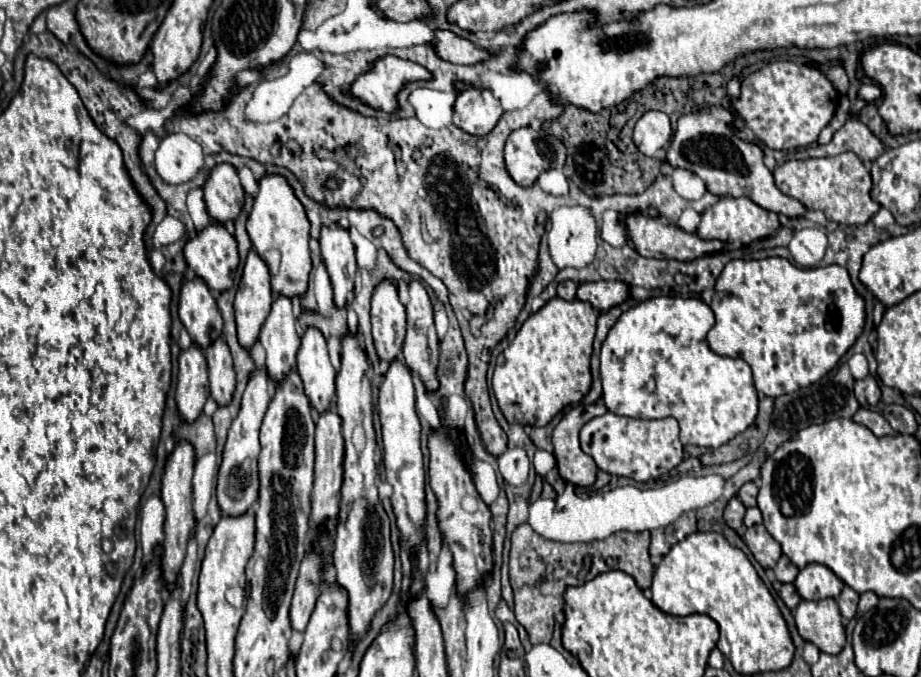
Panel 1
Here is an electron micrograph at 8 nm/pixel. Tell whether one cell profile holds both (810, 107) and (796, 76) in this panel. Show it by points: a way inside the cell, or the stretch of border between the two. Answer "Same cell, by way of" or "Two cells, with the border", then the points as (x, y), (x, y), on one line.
Same cell, by way of (799, 93)

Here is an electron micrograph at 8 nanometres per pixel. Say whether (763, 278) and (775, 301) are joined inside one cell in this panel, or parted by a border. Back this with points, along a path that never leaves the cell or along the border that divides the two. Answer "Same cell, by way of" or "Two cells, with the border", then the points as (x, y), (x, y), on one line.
Same cell, by way of (780, 287)

